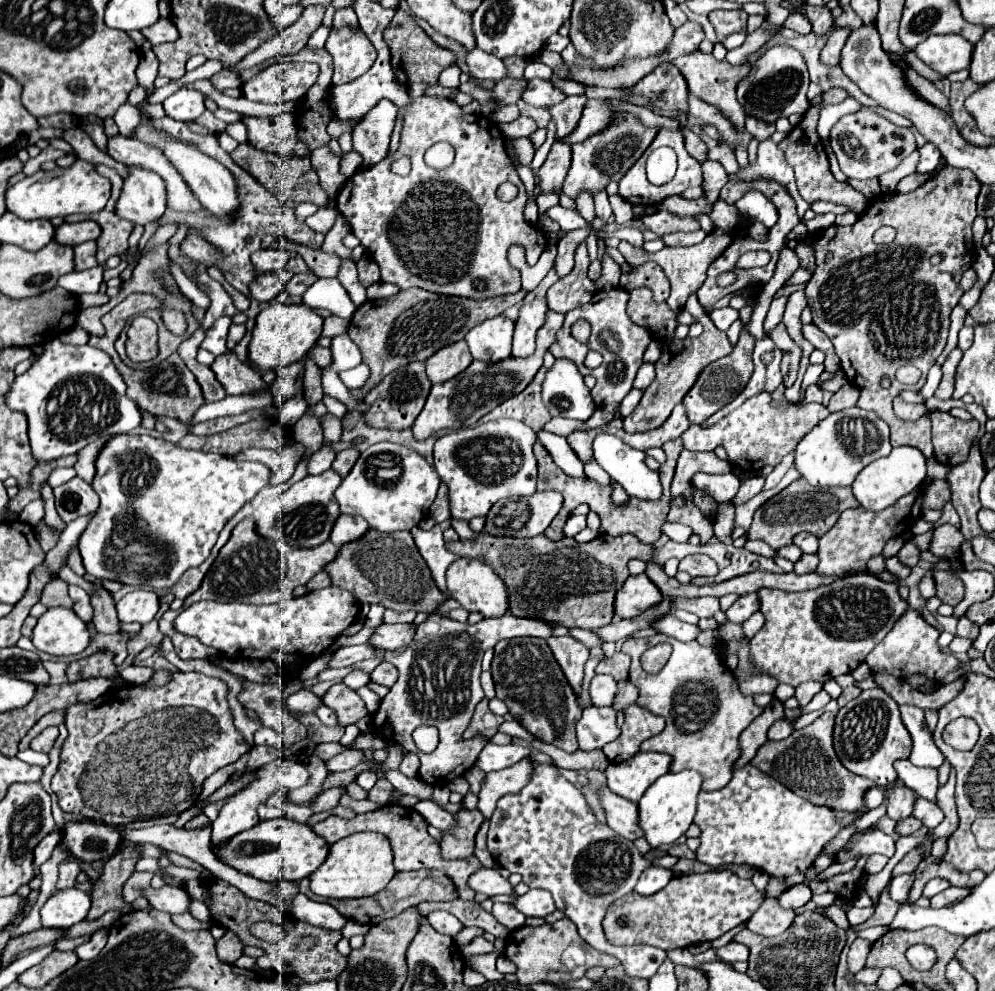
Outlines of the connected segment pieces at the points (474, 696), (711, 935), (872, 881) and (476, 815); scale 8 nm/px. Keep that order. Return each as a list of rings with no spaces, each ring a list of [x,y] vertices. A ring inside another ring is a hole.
[[[441,614],[427,616],[427,620],[417,626],[417,632],[409,646],[385,652],[385,660],[399,670],[399,680],[381,700],[379,710],[373,716],[375,732],[401,744],[407,752],[415,752],[421,758],[419,778],[431,786],[445,786],[451,778],[465,774],[475,764],[479,752],[485,746],[481,738],[463,738],[475,706],[485,698],[479,684],[481,654],[503,638],[549,638],[553,626],[541,622],[543,620],[515,618],[511,614],[485,618],[479,624],[461,624]],[[421,724],[435,726],[439,730],[439,746],[431,754],[423,754],[411,738],[413,730]]]
[[[729,870],[675,876],[655,896],[631,892],[615,900],[603,918],[603,930],[607,942],[615,946],[649,944],[663,950],[687,948],[695,942],[715,940],[745,924],[763,900],[763,892],[759,892],[751,880],[743,880]]]
[[[893,858],[887,862],[887,866],[879,872],[879,874],[875,874],[875,876],[869,876],[867,878],[867,882],[865,882],[865,886],[863,886],[863,890],[869,894],[869,898],[873,900],[873,906],[875,906],[875,902],[879,900],[879,896],[881,896],[881,892],[885,890],[885,886],[889,884],[889,880],[891,880],[891,872],[893,872],[893,868],[897,866],[897,862],[893,862]]]
[[[461,808],[455,816],[455,828],[443,830],[441,848],[443,856],[447,858],[459,858],[459,856],[471,856],[475,850],[475,834],[479,826],[483,824],[483,816],[479,810],[467,810]]]

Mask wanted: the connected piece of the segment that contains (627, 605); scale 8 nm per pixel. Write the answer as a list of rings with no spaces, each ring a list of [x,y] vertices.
[[[647,574],[629,576],[623,588],[617,592],[615,614],[619,614],[621,618],[635,618],[645,610],[657,606],[659,600],[663,600],[663,594]]]

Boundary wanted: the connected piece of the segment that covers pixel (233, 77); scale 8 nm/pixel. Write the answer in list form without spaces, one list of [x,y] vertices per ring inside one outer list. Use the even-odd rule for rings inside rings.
[[[225,68],[225,70],[221,70],[219,74],[215,74],[213,78],[211,78],[211,84],[219,90],[219,92],[223,92],[225,88],[241,88],[241,78],[239,78],[239,74],[233,70],[233,68]]]

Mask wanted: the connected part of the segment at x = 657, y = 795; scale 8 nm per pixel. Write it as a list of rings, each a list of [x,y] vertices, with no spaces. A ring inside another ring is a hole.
[[[683,770],[677,774],[673,774],[673,772],[663,774],[661,778],[655,780],[655,784],[651,788],[647,788],[643,798],[639,800],[639,824],[645,832],[647,842],[653,848],[673,844],[679,836],[683,836],[689,830],[689,826],[695,818],[697,794],[701,790],[701,782],[703,782],[703,776],[699,772]]]

